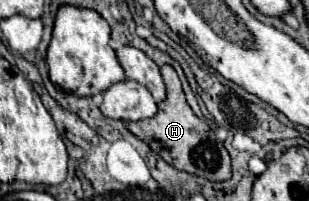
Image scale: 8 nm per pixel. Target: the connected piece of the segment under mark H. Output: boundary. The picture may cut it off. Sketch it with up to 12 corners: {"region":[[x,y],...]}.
{"region":[[160,68],[166,100],[128,122],[170,166],[210,182],[232,176],[230,156]]}

